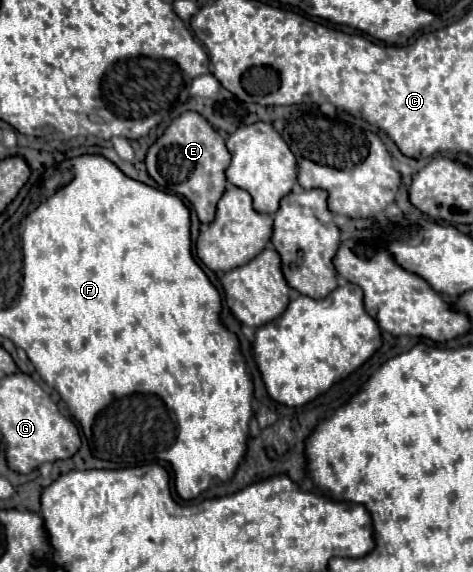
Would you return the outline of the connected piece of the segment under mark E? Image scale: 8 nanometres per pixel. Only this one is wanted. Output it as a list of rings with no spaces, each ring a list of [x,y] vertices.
[[[183,112],[173,118],[165,132],[151,144],[145,156],[145,166],[147,174],[161,190],[185,196],[193,204],[199,222],[209,224],[215,218],[217,200],[227,186],[225,168],[229,160],[231,156],[225,148],[225,140],[211,128],[211,124],[197,112]]]

